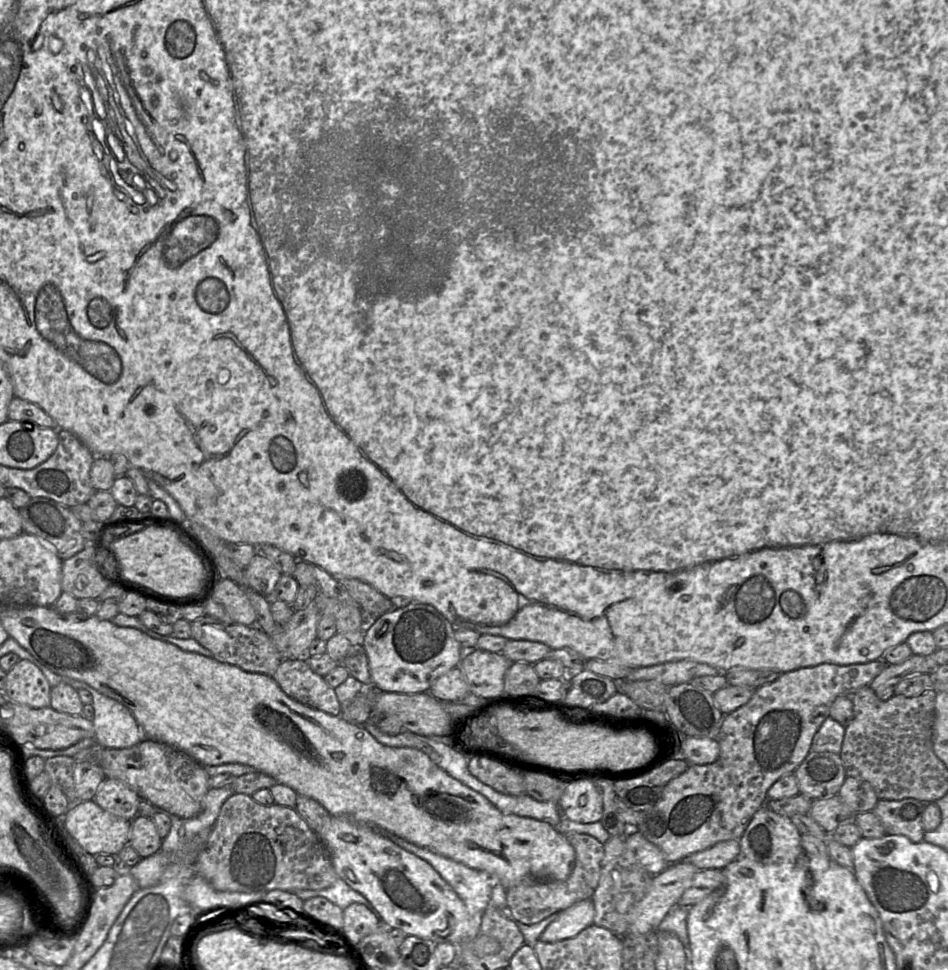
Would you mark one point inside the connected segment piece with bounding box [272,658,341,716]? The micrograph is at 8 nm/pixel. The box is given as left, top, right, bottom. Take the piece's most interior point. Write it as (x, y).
(297, 680)

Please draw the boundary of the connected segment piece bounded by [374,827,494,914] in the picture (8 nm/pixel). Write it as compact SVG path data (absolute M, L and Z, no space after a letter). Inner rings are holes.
M374 828L382 837L429 863L453 888L471 914L483 914L490 905L494 877L488 872L470 868L433 851L419 847L383 828Z

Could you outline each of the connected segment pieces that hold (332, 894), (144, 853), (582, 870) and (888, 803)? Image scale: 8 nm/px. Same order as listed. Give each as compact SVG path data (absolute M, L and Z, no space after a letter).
M338 878L328 888L322 890L297 890L289 892L295 892L295 894L303 901L312 897L324 897L343 910L352 903L363 904L369 907L376 914L382 929L385 929L388 931L388 933L391 929L394 929L383 920L379 912L362 894L352 889L345 881L340 878Z
M135 816L131 821L131 845L141 858L149 857L158 852L162 847L163 839L151 817Z
M562 833L575 850L575 865L566 880L543 880L534 883L520 883L507 889L506 899L509 914L516 922L525 925L536 924L550 915L565 910L573 904L592 898L600 878L601 861L604 857L603 843L588 834Z
M913 798L879 800L872 812L880 819L886 834L903 835L917 843L924 839L921 820L925 805Z

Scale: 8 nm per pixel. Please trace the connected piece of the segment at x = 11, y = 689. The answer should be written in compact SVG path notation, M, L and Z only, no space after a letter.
M20 659L7 672L4 695L8 701L40 709L51 705L51 689L36 665Z

